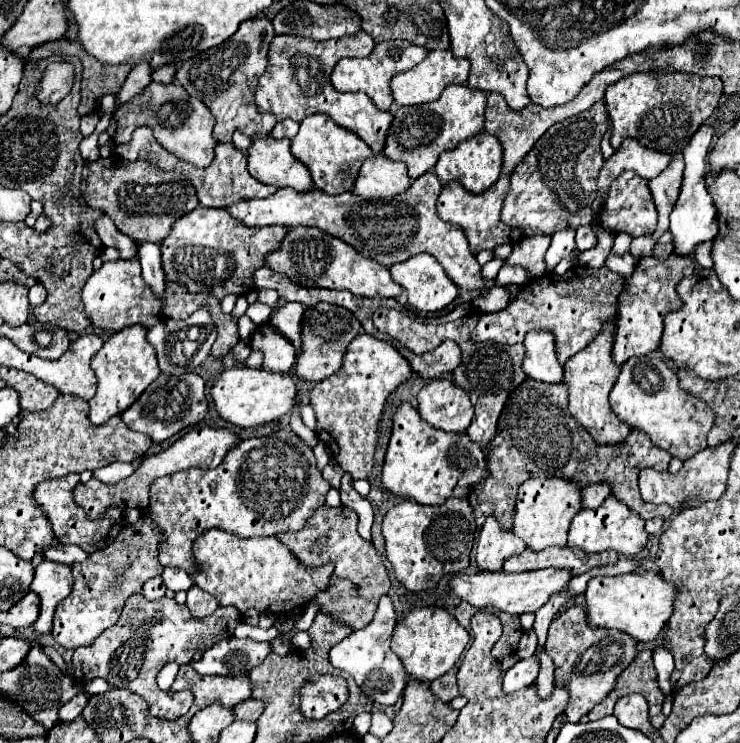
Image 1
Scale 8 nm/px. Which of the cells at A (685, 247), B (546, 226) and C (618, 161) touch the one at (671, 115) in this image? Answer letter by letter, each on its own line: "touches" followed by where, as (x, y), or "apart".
A: touches (690, 138)
B: touches (607, 111)
C: touches (644, 145)

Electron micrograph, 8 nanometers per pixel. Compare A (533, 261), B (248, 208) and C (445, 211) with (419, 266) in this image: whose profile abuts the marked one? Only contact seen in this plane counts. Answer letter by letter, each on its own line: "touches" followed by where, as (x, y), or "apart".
A: apart
B: touches (435, 260)
C: apart

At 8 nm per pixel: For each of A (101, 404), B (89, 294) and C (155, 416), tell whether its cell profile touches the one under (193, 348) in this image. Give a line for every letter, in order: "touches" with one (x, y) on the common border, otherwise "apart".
A: touches (154, 349)
B: touches (155, 324)
C: touches (177, 375)

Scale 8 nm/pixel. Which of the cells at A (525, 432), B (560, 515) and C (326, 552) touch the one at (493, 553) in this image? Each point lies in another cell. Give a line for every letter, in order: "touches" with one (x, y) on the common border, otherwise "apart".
A: touches (497, 521)
B: touches (520, 538)
C: apart

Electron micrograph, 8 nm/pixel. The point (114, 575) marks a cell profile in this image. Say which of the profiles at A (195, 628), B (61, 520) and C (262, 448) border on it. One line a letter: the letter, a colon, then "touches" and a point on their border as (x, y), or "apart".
A: touches (110, 626)
B: touches (110, 542)
C: touches (160, 542)

